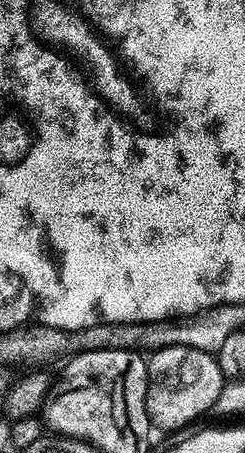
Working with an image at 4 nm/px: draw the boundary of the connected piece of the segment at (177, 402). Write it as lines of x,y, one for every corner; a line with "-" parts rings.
166,347
157,349
147,358
146,415
153,426
160,429
184,429
191,421
215,408
218,395
226,384
215,356
194,347

